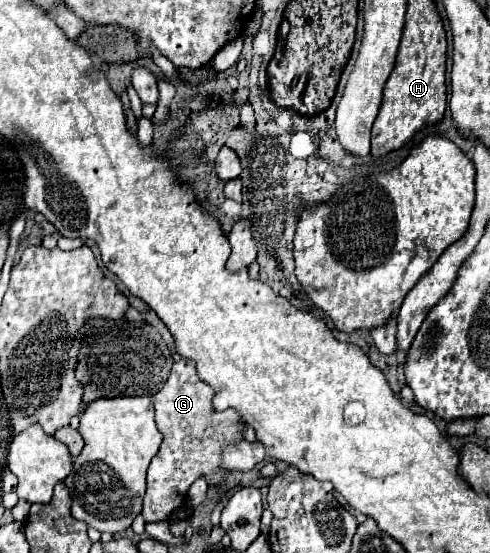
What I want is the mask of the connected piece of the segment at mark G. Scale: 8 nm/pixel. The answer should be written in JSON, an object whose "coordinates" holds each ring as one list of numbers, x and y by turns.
{"coordinates":[[179,360,173,364,169,380,165,386,153,396,155,402,155,422,159,432,163,434,161,448,157,456,151,460,147,472,147,492,143,498,143,518,147,522,165,520,171,512,185,500,189,486,201,474,207,476,211,486,225,484,223,468,219,466,221,446,233,444,241,440,239,424,243,422,241,416,233,412,215,412,211,406,213,390,205,384,191,360]]}

